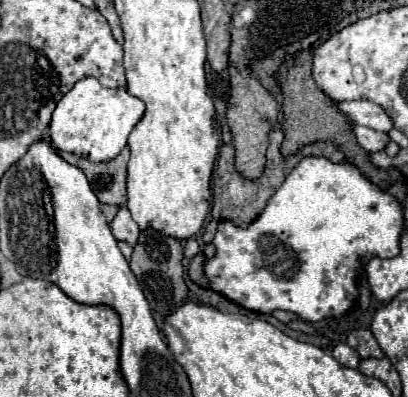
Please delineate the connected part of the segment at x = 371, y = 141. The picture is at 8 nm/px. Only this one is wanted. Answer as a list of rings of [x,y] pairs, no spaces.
[[[354,124],[352,126],[352,132],[358,140],[358,144],[368,150],[368,152],[378,152],[378,150],[384,150],[384,146],[388,144],[388,134],[382,134],[382,132],[376,132],[372,128],[366,128],[366,126],[358,126]]]

